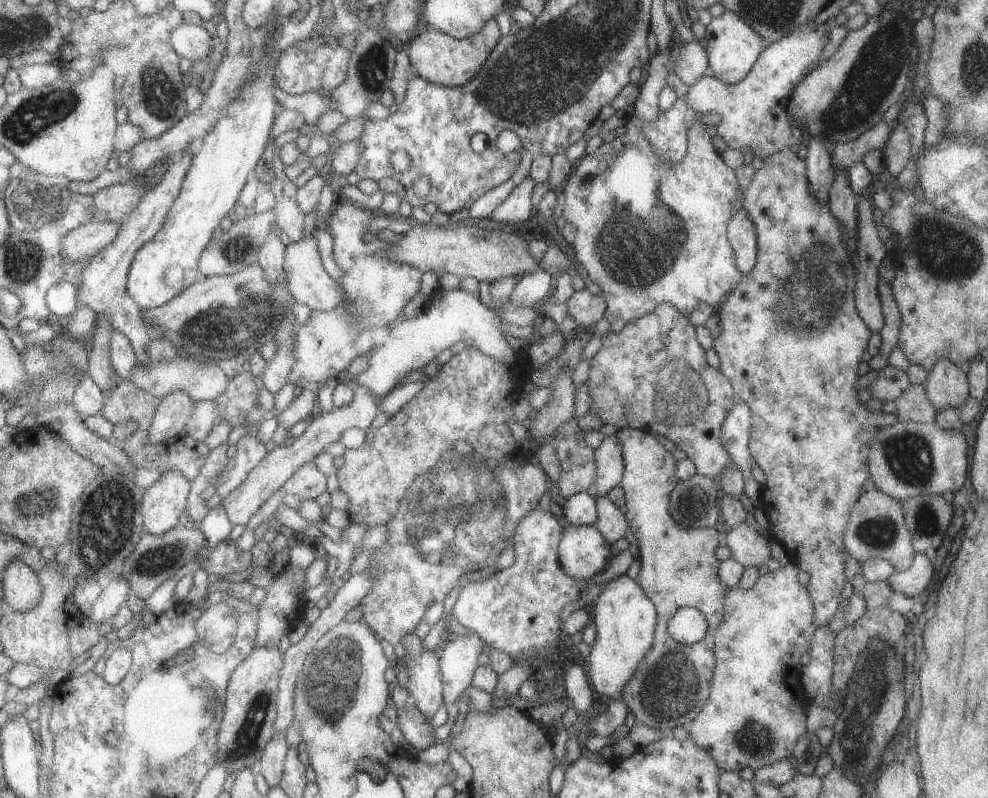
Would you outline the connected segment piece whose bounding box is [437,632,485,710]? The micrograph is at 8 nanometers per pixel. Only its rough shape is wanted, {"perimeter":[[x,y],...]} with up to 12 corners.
{"perimeter":[[473,632],[439,648],[443,704],[471,686],[483,644]]}

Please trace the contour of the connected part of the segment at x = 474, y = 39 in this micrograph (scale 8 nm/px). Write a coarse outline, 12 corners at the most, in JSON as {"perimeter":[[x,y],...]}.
{"perimeter":[[495,18],[469,38],[421,28],[405,40],[415,76],[467,84],[501,34]]}

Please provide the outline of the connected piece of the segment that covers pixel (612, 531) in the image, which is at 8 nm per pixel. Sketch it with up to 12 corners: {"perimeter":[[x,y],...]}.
{"perimeter":[[607,494],[593,496],[597,528],[611,548],[625,538],[629,522],[609,502]]}

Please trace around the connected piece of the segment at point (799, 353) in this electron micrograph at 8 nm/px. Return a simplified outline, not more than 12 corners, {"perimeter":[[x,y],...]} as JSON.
{"perimeter":[[785,146],[737,206],[753,270],[713,350],[759,508],[837,614],[871,334],[841,222]]}

